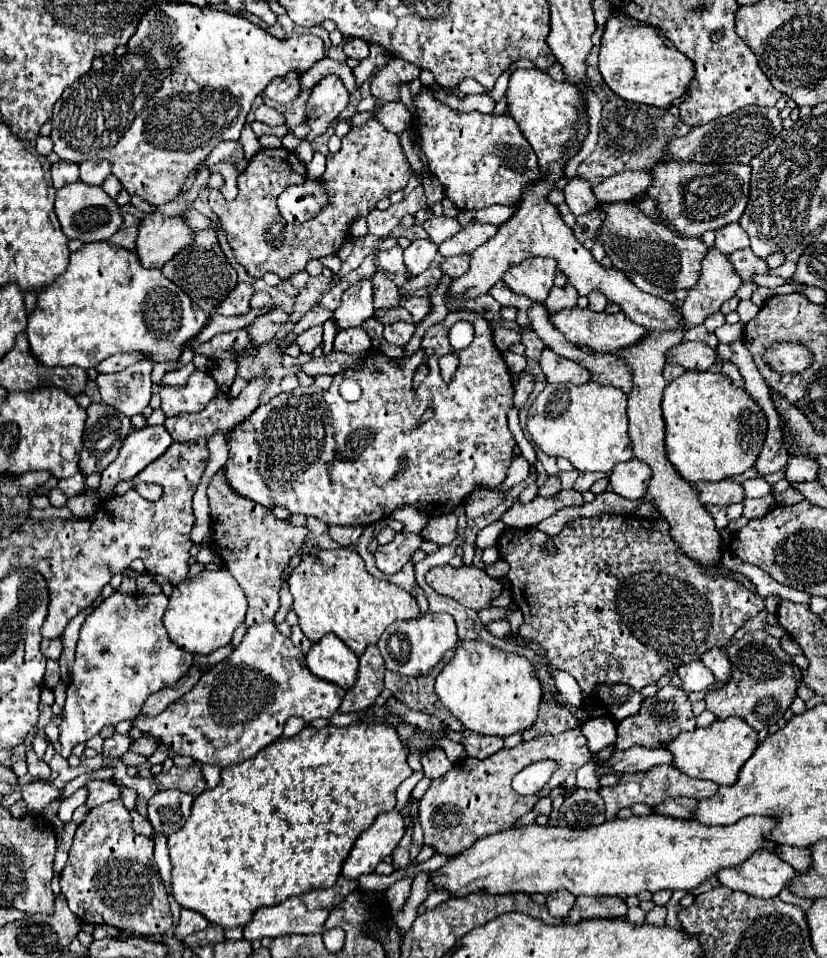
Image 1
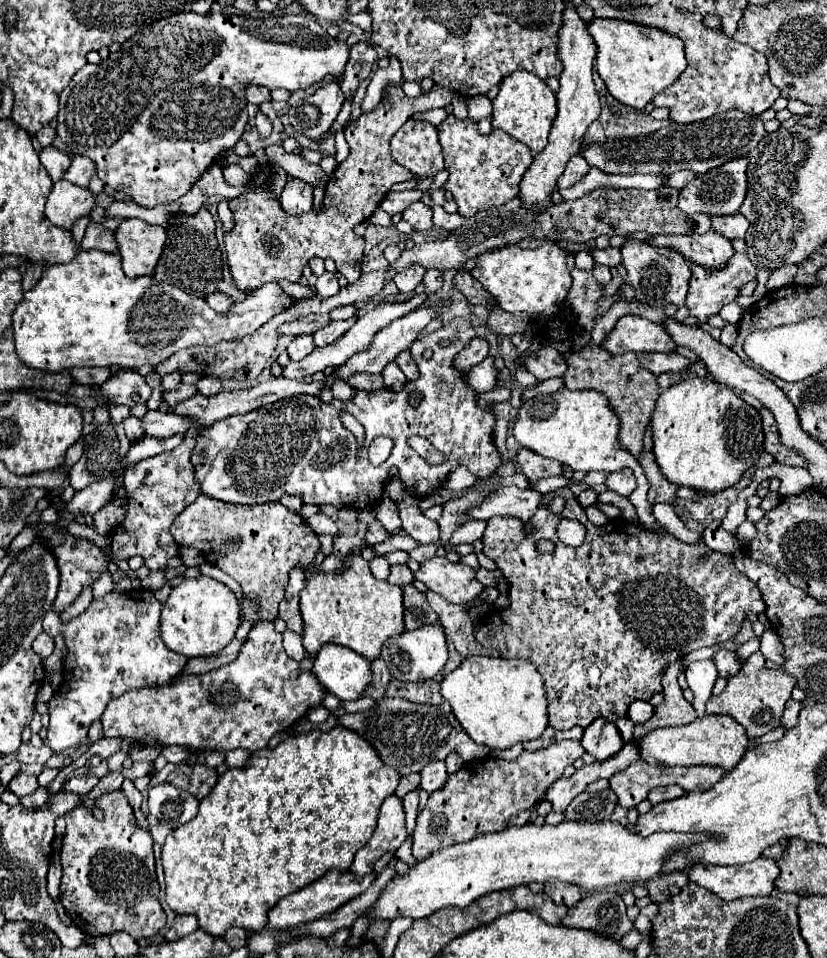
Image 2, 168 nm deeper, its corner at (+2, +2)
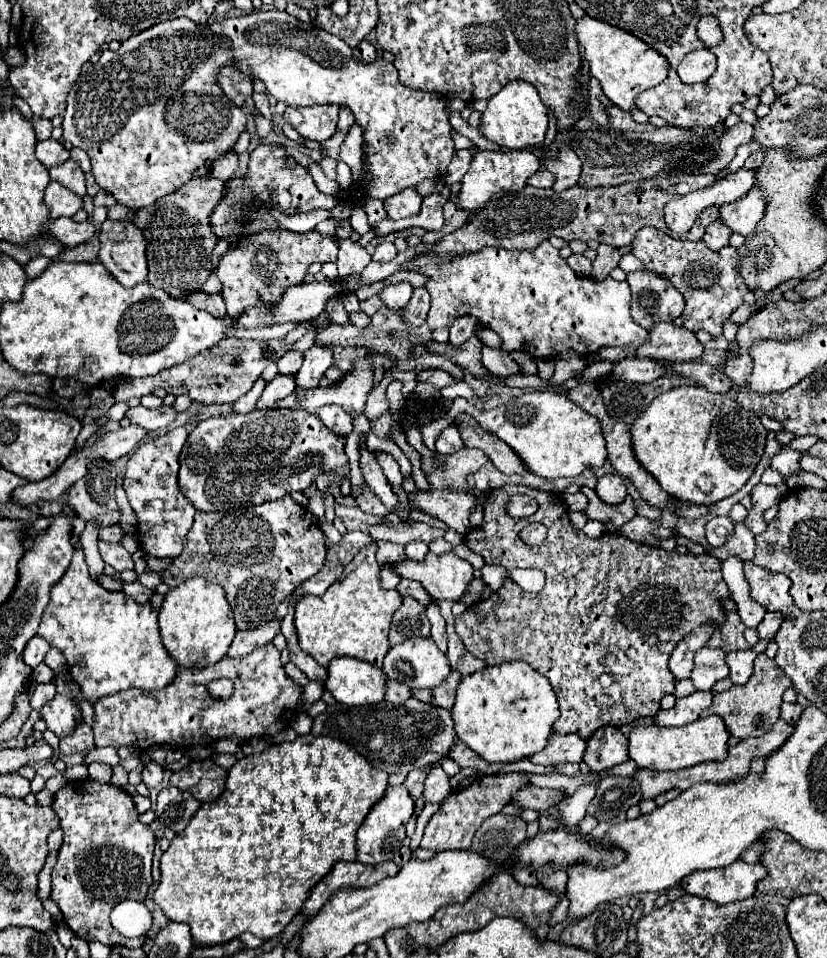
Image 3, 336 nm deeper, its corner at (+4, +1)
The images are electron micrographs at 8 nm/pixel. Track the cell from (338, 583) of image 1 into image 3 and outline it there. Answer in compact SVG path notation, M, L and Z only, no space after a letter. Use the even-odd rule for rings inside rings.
M375 544L363 548L351 562L349 574L333 582L323 596L303 596L295 606L295 628L299 646L327 668L335 656L353 656L369 664L381 666L389 644L389 626L401 604L397 590L381 588L379 564L375 562Z

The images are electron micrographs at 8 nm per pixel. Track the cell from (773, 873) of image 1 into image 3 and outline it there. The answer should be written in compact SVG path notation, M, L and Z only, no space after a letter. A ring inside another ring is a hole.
M737 860L727 868L695 870L681 880L685 892L709 898L717 904L731 904L755 894L757 882L767 876L763 864L747 864Z

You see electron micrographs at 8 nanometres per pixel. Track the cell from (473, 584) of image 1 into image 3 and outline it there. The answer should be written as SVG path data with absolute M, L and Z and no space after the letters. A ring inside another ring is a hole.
M429 552L421 564L403 558L393 568L401 578L421 582L435 600L461 600L473 580L473 566L457 558L453 552L441 556Z

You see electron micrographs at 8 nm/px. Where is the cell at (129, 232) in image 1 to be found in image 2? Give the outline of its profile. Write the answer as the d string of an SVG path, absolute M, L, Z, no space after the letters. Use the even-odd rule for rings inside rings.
M89 223L85 237L81 241L81 249L99 249L99 251L115 253L117 241L115 241L113 231L105 229L101 223Z

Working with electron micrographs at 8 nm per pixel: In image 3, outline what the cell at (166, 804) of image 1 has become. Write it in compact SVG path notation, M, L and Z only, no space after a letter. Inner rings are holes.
M165 786L157 796L155 814L169 830L179 834L185 830L199 806L201 804L189 792L181 792L175 786Z

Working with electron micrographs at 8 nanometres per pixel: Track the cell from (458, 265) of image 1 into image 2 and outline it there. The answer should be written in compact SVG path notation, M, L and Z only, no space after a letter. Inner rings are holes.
M429 269L423 277L423 285L425 285L425 293L431 295L435 293L437 289L441 289L441 283L443 283L443 273L437 271L437 269Z

